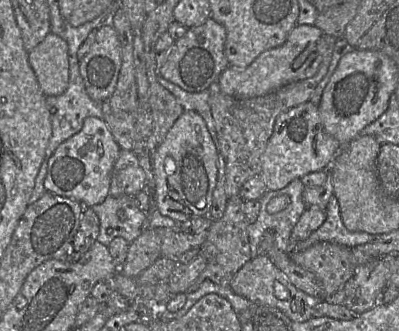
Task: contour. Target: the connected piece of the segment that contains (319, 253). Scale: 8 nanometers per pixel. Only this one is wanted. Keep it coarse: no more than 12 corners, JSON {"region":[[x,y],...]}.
{"region":[[326,241],[289,255],[321,281],[323,300],[373,259]]}

